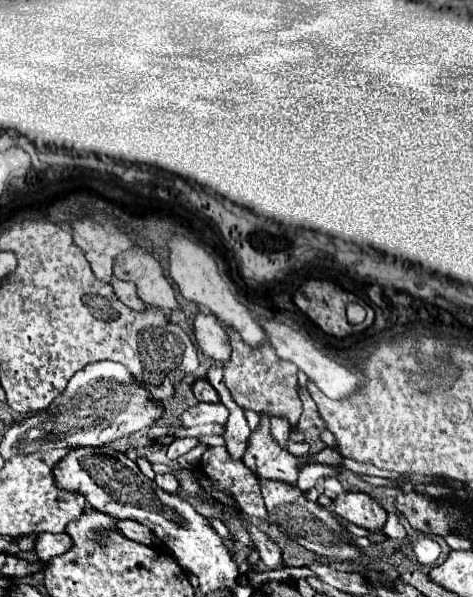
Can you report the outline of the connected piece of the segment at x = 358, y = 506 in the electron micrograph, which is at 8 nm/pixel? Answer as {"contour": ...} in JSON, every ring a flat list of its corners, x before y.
{"contour":[[348,491,338,495,334,501,334,513,374,533,382,533,380,527,386,523,386,511,382,505,362,491]]}

